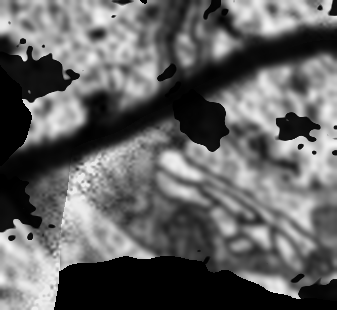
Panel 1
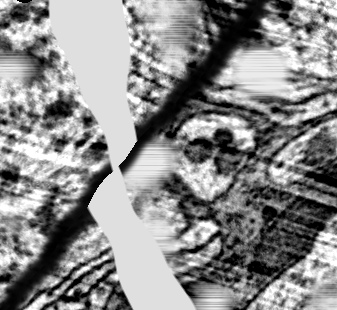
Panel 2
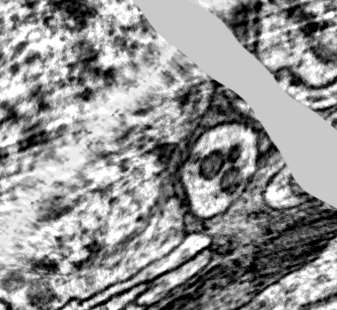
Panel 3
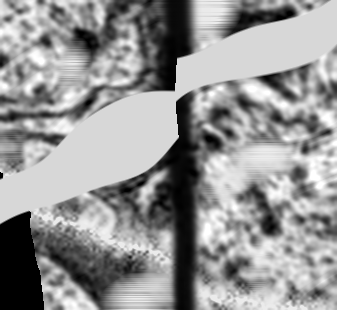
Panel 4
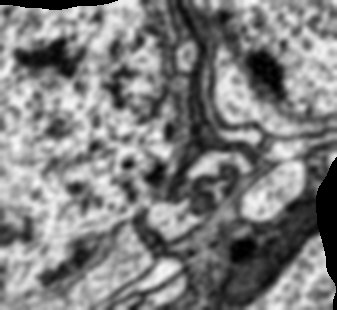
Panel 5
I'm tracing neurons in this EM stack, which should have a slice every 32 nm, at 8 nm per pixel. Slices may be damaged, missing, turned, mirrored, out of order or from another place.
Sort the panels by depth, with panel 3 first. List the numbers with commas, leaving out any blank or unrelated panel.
3, 2, 4, 1, 5

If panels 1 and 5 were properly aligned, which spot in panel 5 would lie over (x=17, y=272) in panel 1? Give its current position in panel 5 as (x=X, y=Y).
(x=310, y=293)

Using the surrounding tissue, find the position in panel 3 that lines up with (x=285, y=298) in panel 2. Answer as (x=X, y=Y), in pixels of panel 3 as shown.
(x=285, y=300)

